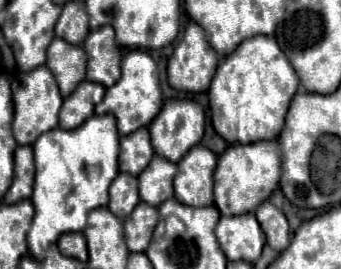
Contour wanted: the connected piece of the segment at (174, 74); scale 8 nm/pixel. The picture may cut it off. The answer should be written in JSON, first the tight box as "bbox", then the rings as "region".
{"bbox":[168,22,218,92],"region":[[[190,22],[168,60],[168,84],[182,92],[206,92],[216,66],[218,54],[210,48],[202,26]]]}

